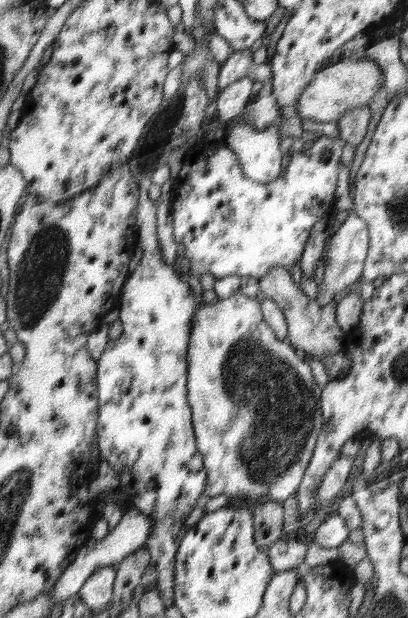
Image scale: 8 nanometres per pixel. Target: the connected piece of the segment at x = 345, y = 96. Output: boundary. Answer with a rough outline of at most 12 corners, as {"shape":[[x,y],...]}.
{"shape":[[362,58],[334,62],[298,97],[297,113],[336,121],[369,106],[383,70]]}

